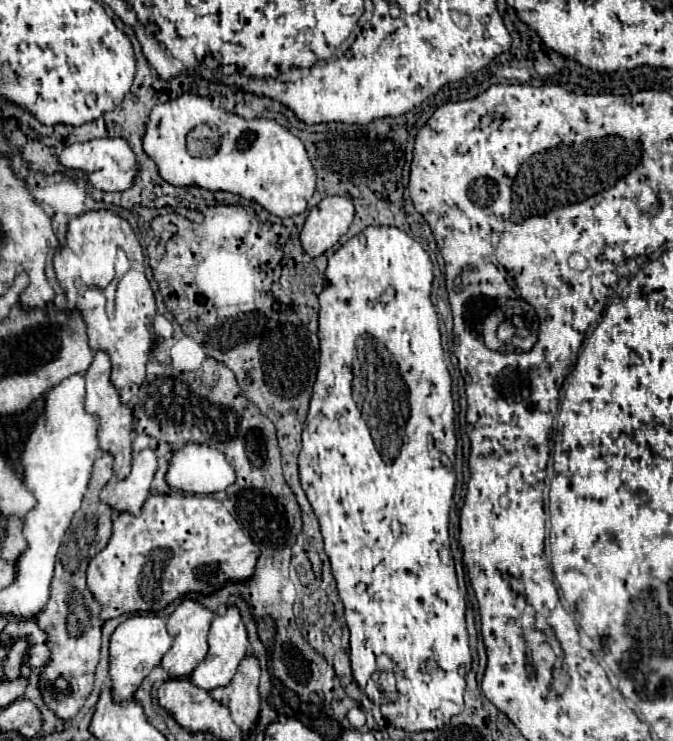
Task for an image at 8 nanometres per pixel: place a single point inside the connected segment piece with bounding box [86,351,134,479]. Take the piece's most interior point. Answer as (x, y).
(115, 432)

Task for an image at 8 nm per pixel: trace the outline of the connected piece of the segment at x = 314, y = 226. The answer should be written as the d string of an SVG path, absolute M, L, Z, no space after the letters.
M324 197L306 217L300 233L300 243L310 257L320 257L332 249L338 239L348 231L354 219L354 205L346 197Z

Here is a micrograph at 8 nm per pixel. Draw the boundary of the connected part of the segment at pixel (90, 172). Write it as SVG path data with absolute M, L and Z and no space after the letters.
M106 137L106 139L92 139L86 143L68 145L60 153L58 163L68 169L86 173L92 187L100 189L100 191L124 191L132 185L134 175L136 175L136 157L124 139Z

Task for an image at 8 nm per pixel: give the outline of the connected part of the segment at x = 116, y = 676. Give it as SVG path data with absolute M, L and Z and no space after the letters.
M132 615L118 625L110 637L110 689L114 701L126 701L140 687L144 677L160 663L164 653L170 649L172 637L166 631L166 621L156 615Z

